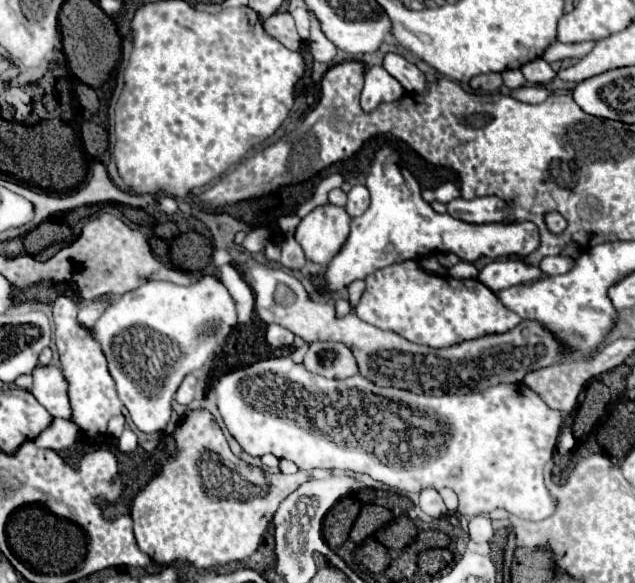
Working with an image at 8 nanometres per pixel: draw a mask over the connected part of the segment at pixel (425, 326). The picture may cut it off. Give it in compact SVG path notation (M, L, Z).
M412 259L374 271L364 281L366 291L356 305L356 315L374 327L394 331L420 345L436 349L450 347L484 333L508 331L522 321L478 279L454 279L450 275L440 277L424 273Z

